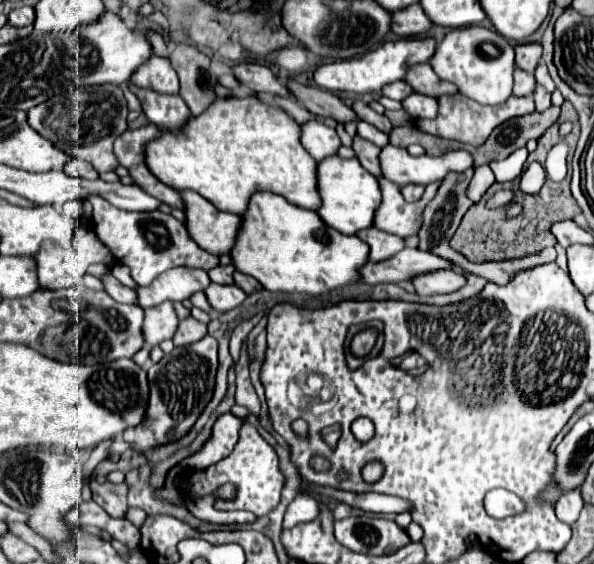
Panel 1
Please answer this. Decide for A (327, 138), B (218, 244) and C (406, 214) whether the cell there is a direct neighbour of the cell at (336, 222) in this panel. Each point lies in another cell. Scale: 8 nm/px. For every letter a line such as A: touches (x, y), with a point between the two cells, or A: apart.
A: touches (327, 156)
B: apart
C: touches (380, 201)

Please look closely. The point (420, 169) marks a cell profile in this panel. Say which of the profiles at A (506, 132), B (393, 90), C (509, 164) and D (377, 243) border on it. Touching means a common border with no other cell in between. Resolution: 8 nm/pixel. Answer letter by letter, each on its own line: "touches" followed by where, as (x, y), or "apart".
A: touches (470, 154)
B: apart
C: apart
D: apart

